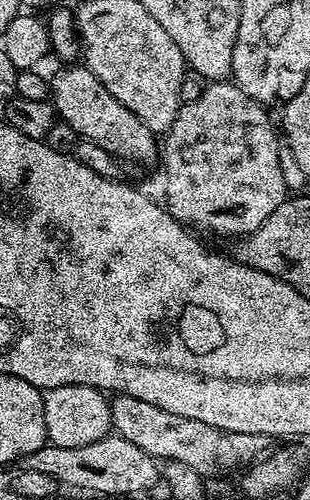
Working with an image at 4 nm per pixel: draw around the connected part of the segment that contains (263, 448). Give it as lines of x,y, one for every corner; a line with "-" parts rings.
113,395
109,407
112,430
131,441
131,445
139,445
139,449
158,461
179,461
183,465
191,465
195,473
206,477
225,475
236,467
248,468
250,463
270,450
271,439
268,435
215,429
215,425
195,421
195,417
179,417
179,413
167,413
167,409
159,409
159,405
139,401
130,395

